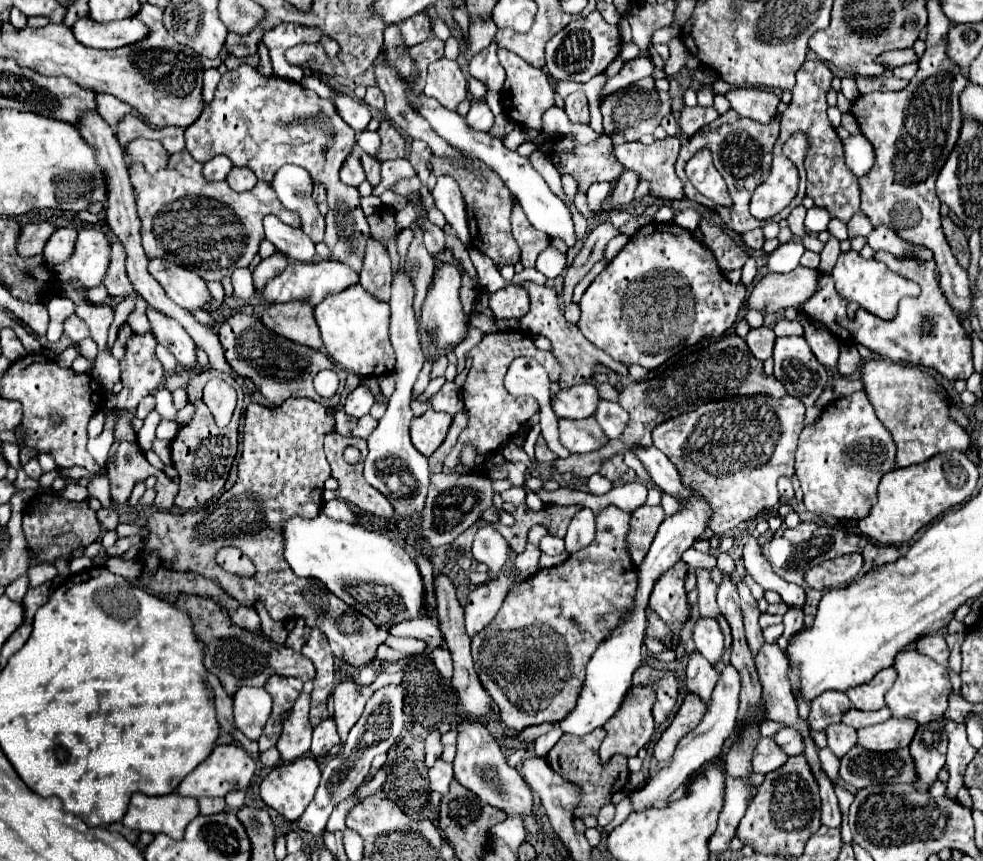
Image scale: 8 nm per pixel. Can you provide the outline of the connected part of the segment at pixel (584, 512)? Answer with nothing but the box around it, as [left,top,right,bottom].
[566,508,594,554]

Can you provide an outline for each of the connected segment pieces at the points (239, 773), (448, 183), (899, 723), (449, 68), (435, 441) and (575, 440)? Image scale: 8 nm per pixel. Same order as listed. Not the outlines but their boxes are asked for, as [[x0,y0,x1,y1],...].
[[178,744,256,798],[432,176,470,248],[858,718,918,752],[424,58,468,110],[410,408,452,456],[560,416,608,454]]

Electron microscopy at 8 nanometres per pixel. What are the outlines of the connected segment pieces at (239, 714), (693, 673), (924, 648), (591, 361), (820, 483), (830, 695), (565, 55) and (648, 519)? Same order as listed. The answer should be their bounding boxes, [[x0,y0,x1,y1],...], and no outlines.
[[234,688,272,740],[686,650,718,702],[916,634,950,664],[520,282,628,388],[796,392,896,520],[810,692,852,730],[546,10,622,82],[626,504,666,564]]

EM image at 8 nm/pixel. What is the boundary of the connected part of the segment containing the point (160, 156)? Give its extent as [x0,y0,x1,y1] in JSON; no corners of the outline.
[126,138,170,174]

